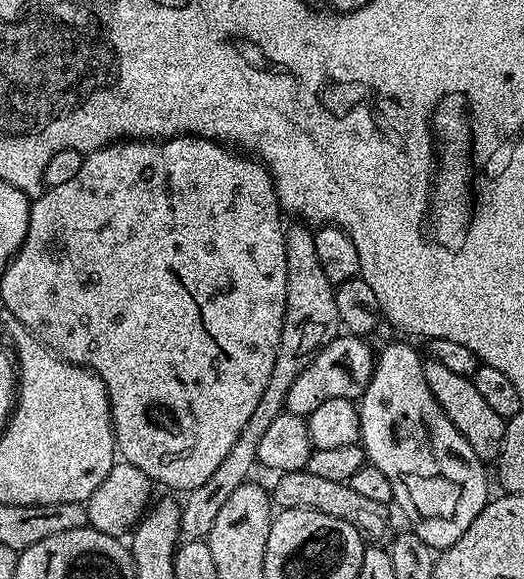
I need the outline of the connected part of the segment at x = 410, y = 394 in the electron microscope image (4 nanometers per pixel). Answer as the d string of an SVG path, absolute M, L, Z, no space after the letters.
M391 342L382 351L378 351L375 360L375 371L369 380L369 388L365 388L363 397L358 399L359 408L359 437L363 451L367 454L367 462L370 465L381 468L381 472L385 472L385 476L389 476L389 484L393 484L393 502L403 509L405 517L411 521L410 529L417 536L421 536L421 540L425 544L429 544L431 549L436 552L442 552L448 546L457 544L457 540L461 540L461 536L465 536L465 532L469 532L469 524L473 524L473 520L477 520L477 516L487 506L489 501L489 493L487 494L487 470L484 459L479 457L479 453L473 448L473 444L469 444L469 440L465 440L465 436L461 436L461 432L457 432L457 428L453 424L453 420L447 418L447 414L441 406L437 404L437 400L433 396L433 392L429 392L429 384L425 384L425 372L423 371L424 359L419 358L419 354L407 342Z

